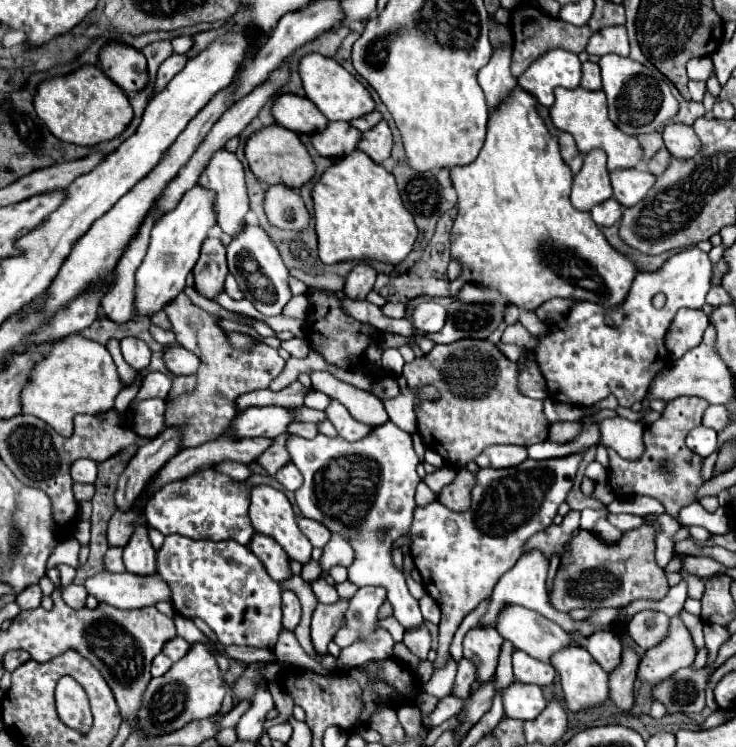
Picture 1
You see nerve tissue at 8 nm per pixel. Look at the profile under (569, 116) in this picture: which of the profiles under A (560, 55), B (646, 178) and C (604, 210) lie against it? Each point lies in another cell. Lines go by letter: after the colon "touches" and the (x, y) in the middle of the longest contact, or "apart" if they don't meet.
A: touches (563, 87)
B: touches (624, 168)
C: apart

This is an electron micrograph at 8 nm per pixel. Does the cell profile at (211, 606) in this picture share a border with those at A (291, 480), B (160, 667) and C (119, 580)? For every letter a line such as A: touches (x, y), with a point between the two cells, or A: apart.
A: apart
B: apart
C: touches (165, 584)

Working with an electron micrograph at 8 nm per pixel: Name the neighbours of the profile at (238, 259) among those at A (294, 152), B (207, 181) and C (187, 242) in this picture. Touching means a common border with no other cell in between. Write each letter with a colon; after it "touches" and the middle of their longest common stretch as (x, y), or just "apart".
A: apart
B: touches (240, 233)
C: apart

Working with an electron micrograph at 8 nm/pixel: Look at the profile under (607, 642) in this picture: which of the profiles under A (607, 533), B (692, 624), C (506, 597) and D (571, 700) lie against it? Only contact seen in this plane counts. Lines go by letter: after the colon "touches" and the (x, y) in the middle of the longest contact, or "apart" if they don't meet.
A: apart
B: apart
C: touches (607, 631)
D: touches (595, 660)

